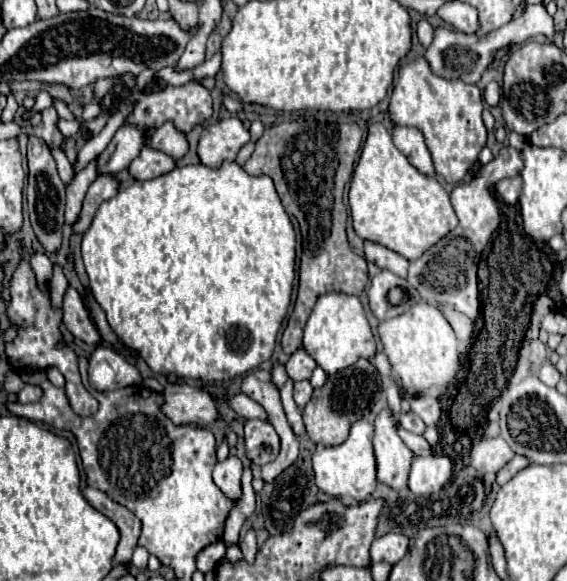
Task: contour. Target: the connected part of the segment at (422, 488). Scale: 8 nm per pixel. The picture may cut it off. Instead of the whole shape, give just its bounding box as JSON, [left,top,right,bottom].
[408,455,452,495]

